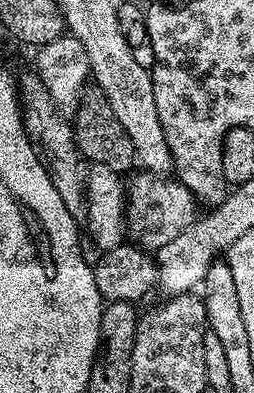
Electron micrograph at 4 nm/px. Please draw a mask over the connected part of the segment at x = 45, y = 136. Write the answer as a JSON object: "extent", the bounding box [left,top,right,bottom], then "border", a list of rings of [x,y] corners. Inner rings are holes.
{"extent":[16,71,85,222],"border":[[[36,71],[25,72],[16,81],[17,99],[21,106],[21,121],[29,144],[35,150],[39,162],[47,170],[55,190],[59,190],[59,198],[63,198],[63,206],[71,210],[71,214],[79,222],[85,220],[85,182],[83,179],[83,157],[73,137],[72,123],[57,111],[55,102],[51,102],[51,94],[47,94],[47,86],[37,77]]]}

